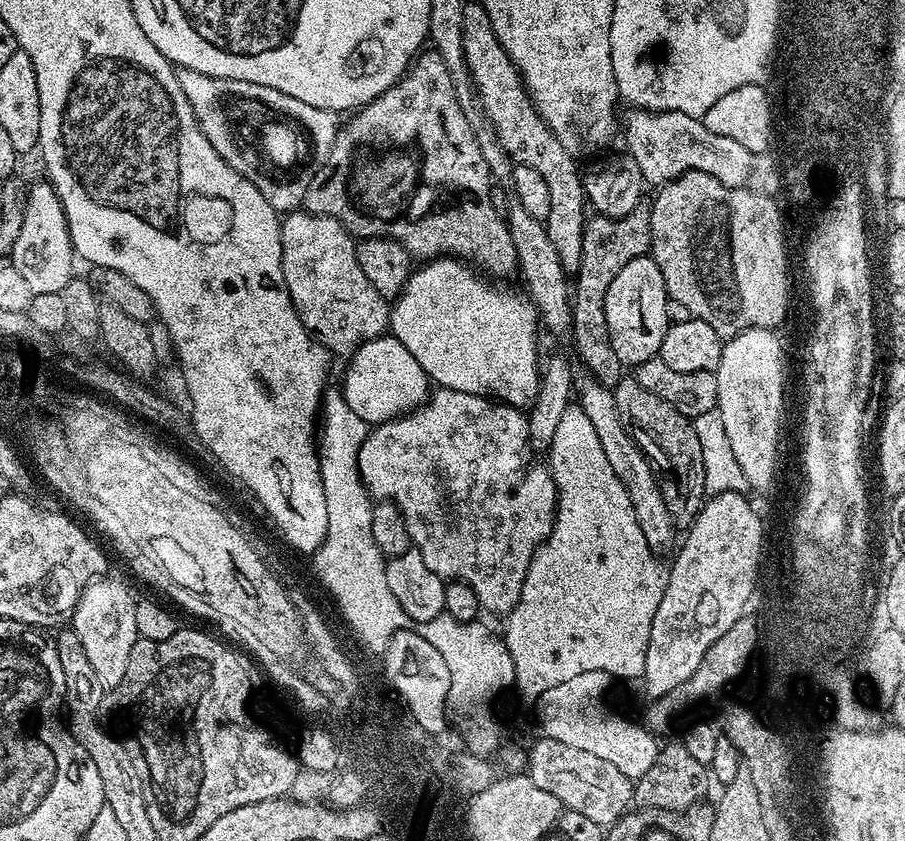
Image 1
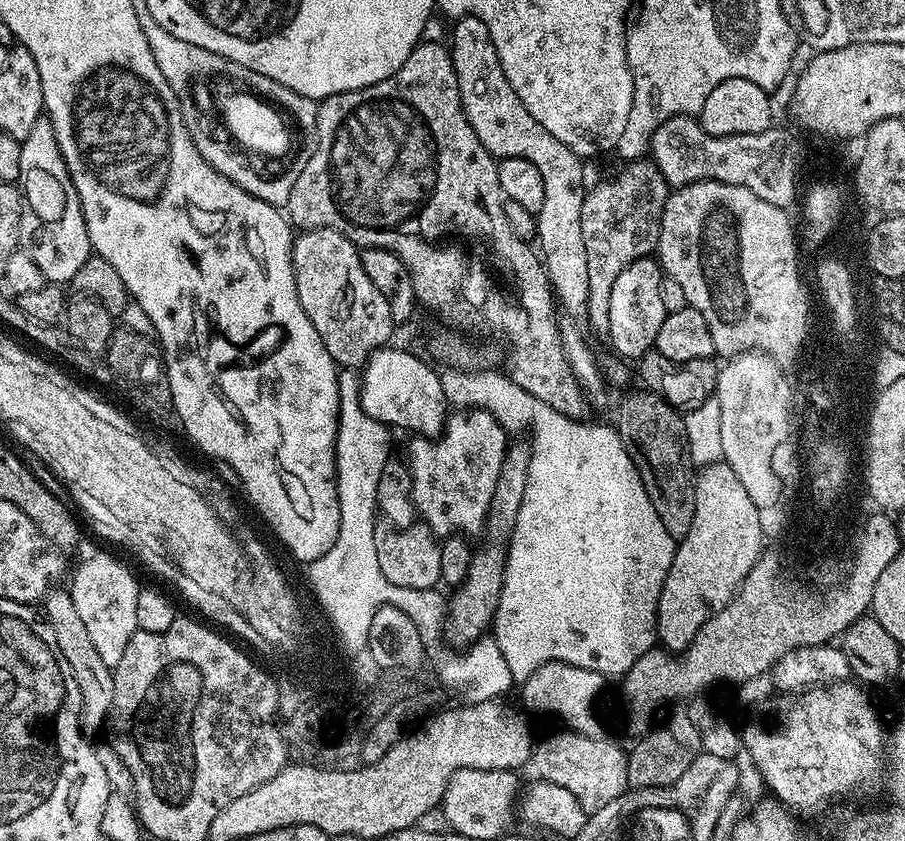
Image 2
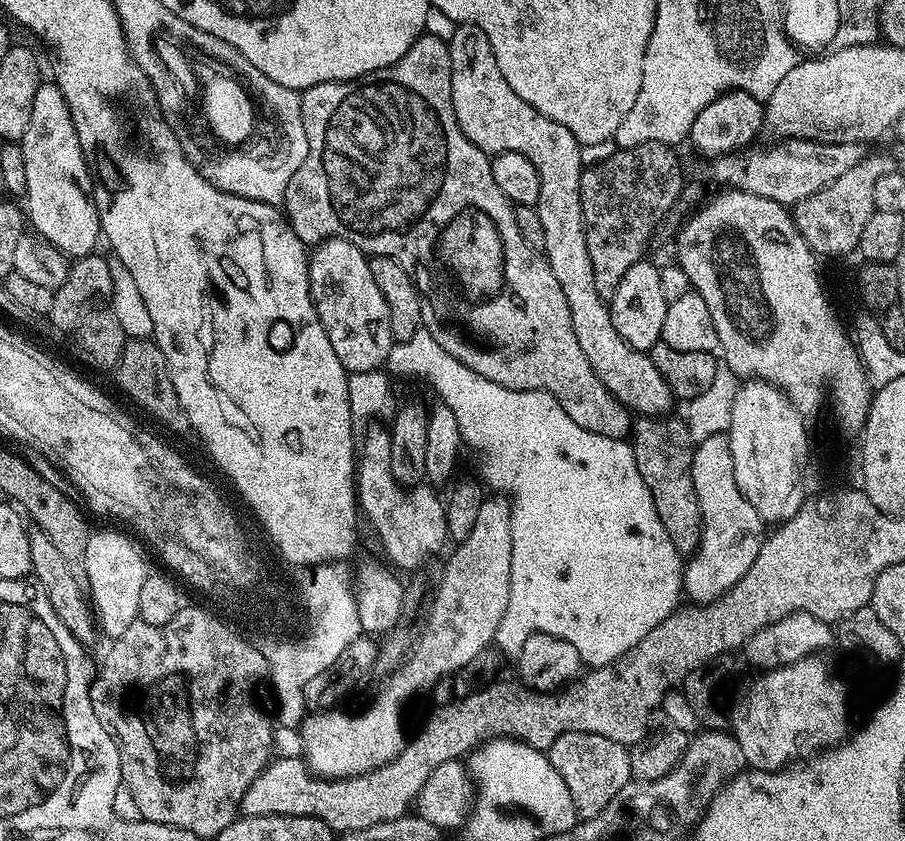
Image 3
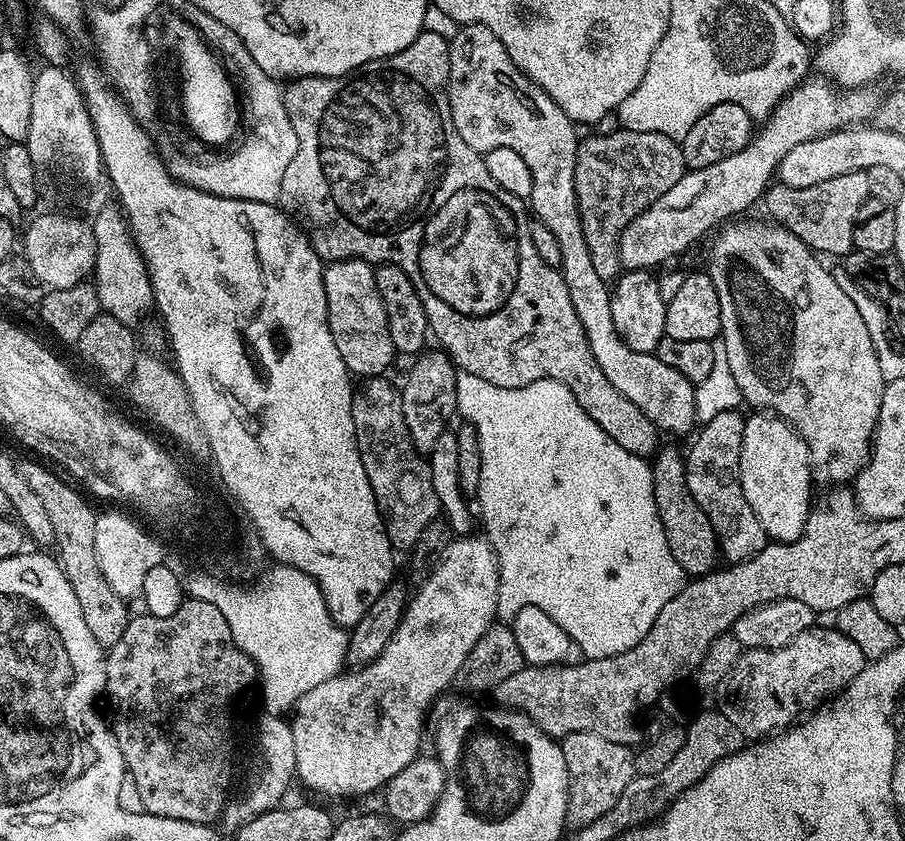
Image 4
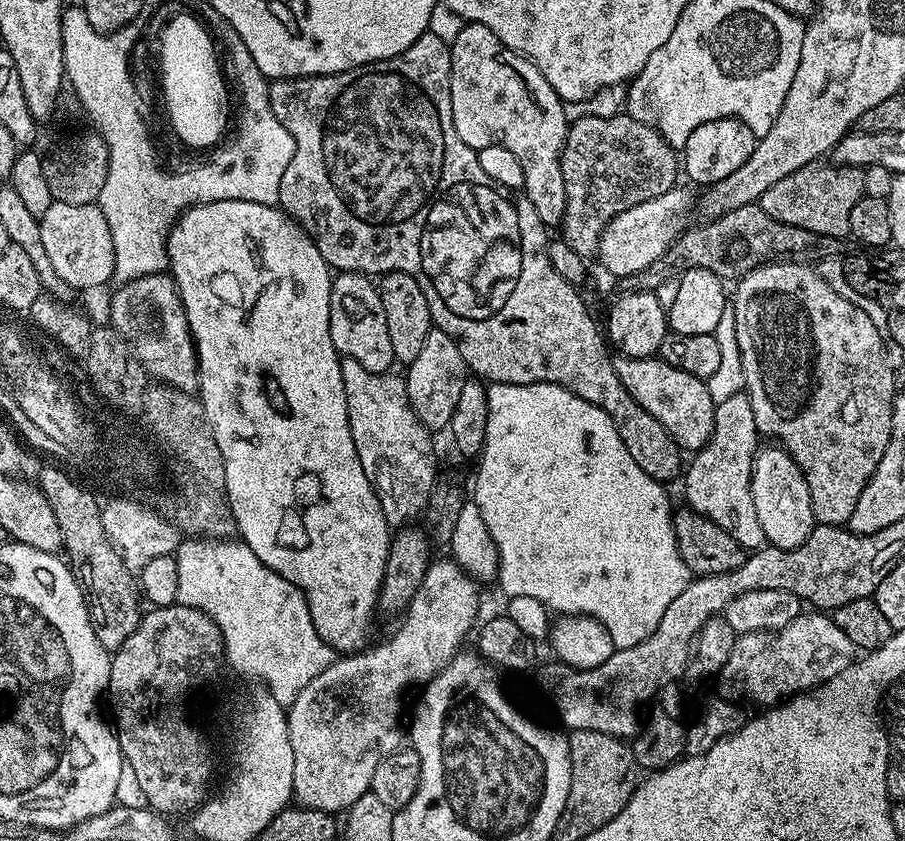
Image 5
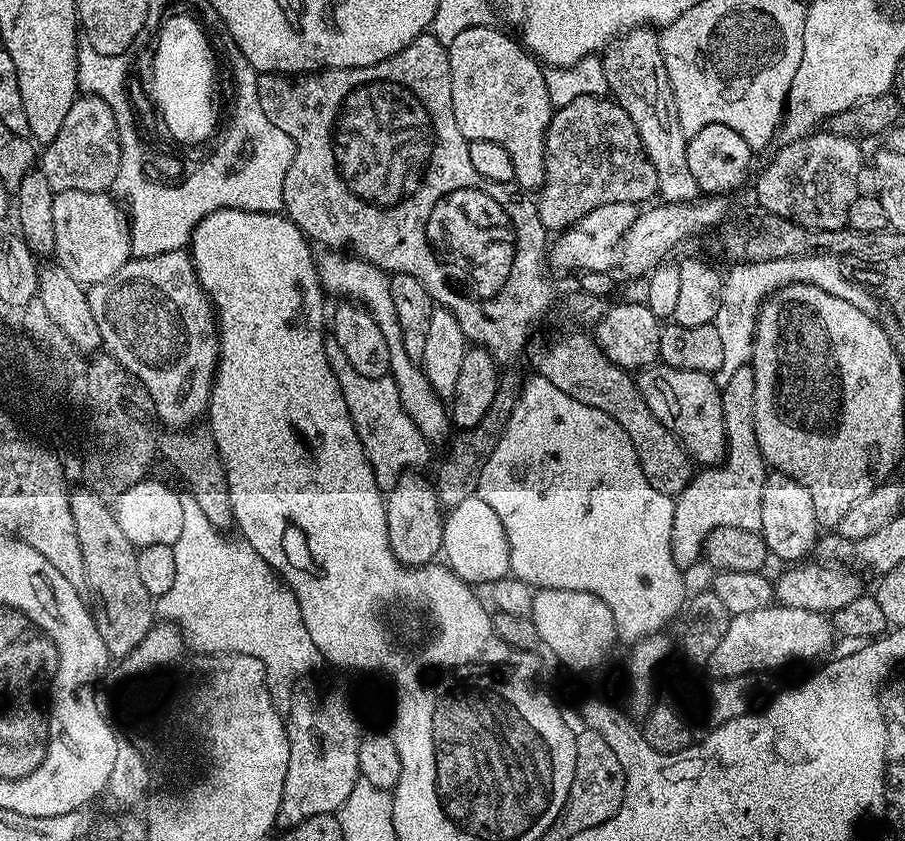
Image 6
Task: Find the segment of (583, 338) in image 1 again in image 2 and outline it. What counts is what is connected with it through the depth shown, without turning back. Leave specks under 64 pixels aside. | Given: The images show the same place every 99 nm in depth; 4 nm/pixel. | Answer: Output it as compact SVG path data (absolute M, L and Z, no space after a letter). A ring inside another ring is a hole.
M648 158L623 165L617 176L587 189L582 208L582 236L586 242L586 271L590 274L590 294L586 313L601 334L610 326L610 294L618 274L634 262L651 257L661 243L662 210L668 201L670 185Z

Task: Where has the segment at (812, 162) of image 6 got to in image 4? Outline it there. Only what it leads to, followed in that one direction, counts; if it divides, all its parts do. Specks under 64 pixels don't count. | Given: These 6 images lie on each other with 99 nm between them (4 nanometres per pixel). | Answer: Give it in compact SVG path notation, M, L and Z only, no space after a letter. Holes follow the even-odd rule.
M855 172L808 187L787 187L773 183L762 198L771 221L790 230L812 251L834 256L853 251L854 222L869 199L869 178L866 172Z

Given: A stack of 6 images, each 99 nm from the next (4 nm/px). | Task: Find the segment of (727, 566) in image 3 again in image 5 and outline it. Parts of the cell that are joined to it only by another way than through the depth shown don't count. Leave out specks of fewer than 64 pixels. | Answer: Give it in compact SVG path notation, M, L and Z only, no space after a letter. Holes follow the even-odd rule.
M747 391L733 394L730 398L726 398L726 402L717 404L716 409L714 410L714 430L710 434L710 438L707 442L705 442L700 448L700 451L691 457L692 461L690 461L689 464L687 461L686 471L682 476L682 481L684 480L684 496L688 499L685 500L687 507L693 508L699 516L710 518L710 522L714 522L718 526L722 526L722 530L729 532L745 550L763 548L766 544L764 535L762 534L762 525L758 523L758 513L754 510L754 494L752 493L752 463L756 460L758 445L761 443L761 440L762 437L760 431L756 429L756 423L754 422L754 406L750 406L750 398L748 397Z

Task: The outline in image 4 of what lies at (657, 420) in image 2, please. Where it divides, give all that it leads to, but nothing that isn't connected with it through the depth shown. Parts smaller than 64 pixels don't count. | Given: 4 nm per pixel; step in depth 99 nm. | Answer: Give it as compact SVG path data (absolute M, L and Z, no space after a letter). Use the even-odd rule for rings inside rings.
M664 446L657 451L655 456L651 457L650 465L653 474L654 498L662 526L665 527L670 554L674 554L674 562L682 566L684 573L695 578L705 576L707 572L717 571L722 560L722 553L710 518L706 518L706 514L698 506L698 502L694 502L686 486L684 457L683 451L679 452L676 448Z

